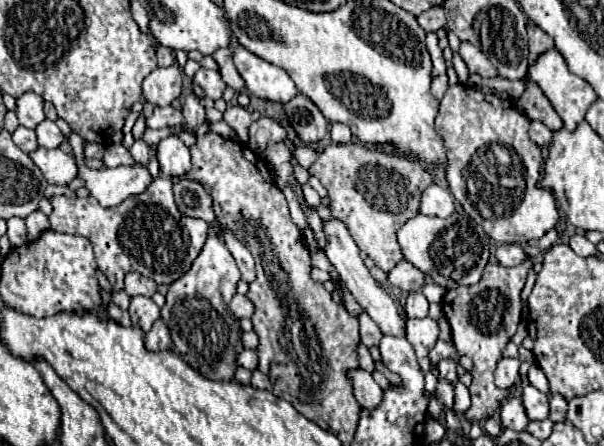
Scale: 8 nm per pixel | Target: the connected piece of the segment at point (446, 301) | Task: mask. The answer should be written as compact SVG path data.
M525 259L521 265L515 265L515 267L487 263L481 275L481 281L477 285L467 285L467 287L457 287L453 291L447 291L441 301L443 313L451 323L453 345L457 353L473 359L473 371L471 371L473 383L469 387L471 405L465 411L467 421L481 421L481 419L491 417L501 407L501 401L505 401L513 391L513 389L499 389L493 381L493 371L497 363L503 359L505 345L517 331L517 325L521 319L519 295L521 295L521 289L525 285L531 265L533 265L531 259Z

